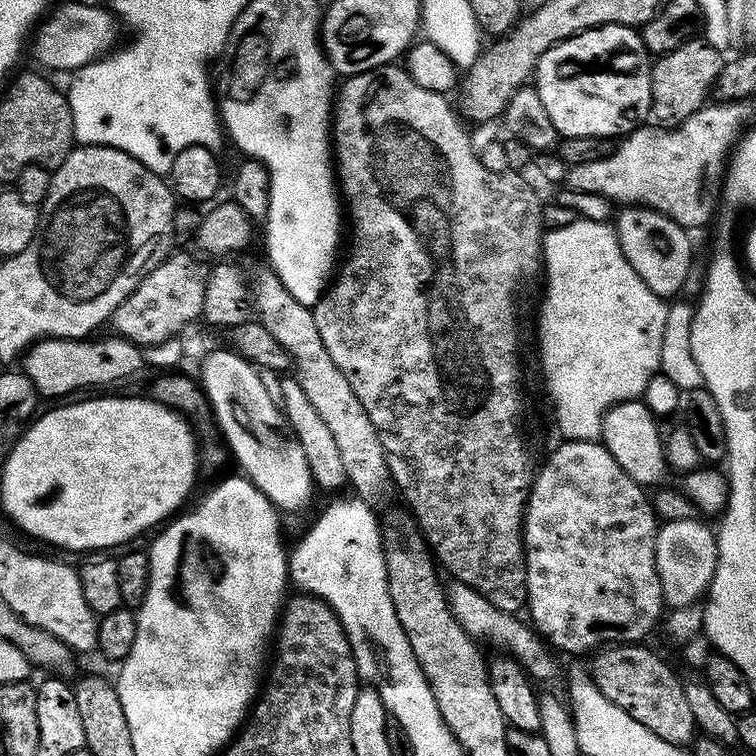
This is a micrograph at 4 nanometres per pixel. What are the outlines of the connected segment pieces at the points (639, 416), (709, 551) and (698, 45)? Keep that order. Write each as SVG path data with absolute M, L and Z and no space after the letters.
M643 399L627 400L615 404L604 415L600 440L604 448L614 454L614 462L630 474L641 486L656 486L661 483L664 472L669 471L668 462L664 459L664 441L662 432L656 429L657 417L647 407Z
M699 519L664 522L656 533L656 569L669 609L695 604L707 593L716 573L716 532Z
M703 38L687 40L682 46L670 50L665 56L655 57L652 64L651 115L660 126L681 124L709 103L710 93L716 87L718 74L724 69L725 57Z

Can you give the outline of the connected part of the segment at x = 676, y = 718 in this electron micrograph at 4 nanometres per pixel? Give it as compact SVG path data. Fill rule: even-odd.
M637 642L607 645L599 649L588 668L591 678L607 700L626 711L630 718L653 731L663 741L687 747L693 743L698 729L685 696L683 681L662 657L644 646Z

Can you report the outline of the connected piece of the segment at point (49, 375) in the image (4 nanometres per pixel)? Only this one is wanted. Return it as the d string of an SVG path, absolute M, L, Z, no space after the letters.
M109 334L105 340L92 340L96 338L81 338L78 340L61 340L59 338L45 338L43 340L36 341L35 344L32 345L31 348L27 349L23 353L22 361L24 360L24 364L22 364L22 370L26 373L26 375L30 378L30 382L34 382L34 386L36 387L37 393L41 397L44 396L64 396L60 398L68 398L71 392L76 392L79 388L88 388L91 384L112 384L115 380L124 380L127 376L132 376L135 374L136 371L139 370L140 367L145 367L144 361L144 353L141 351L137 345L133 344L132 341L123 339L115 334Z

